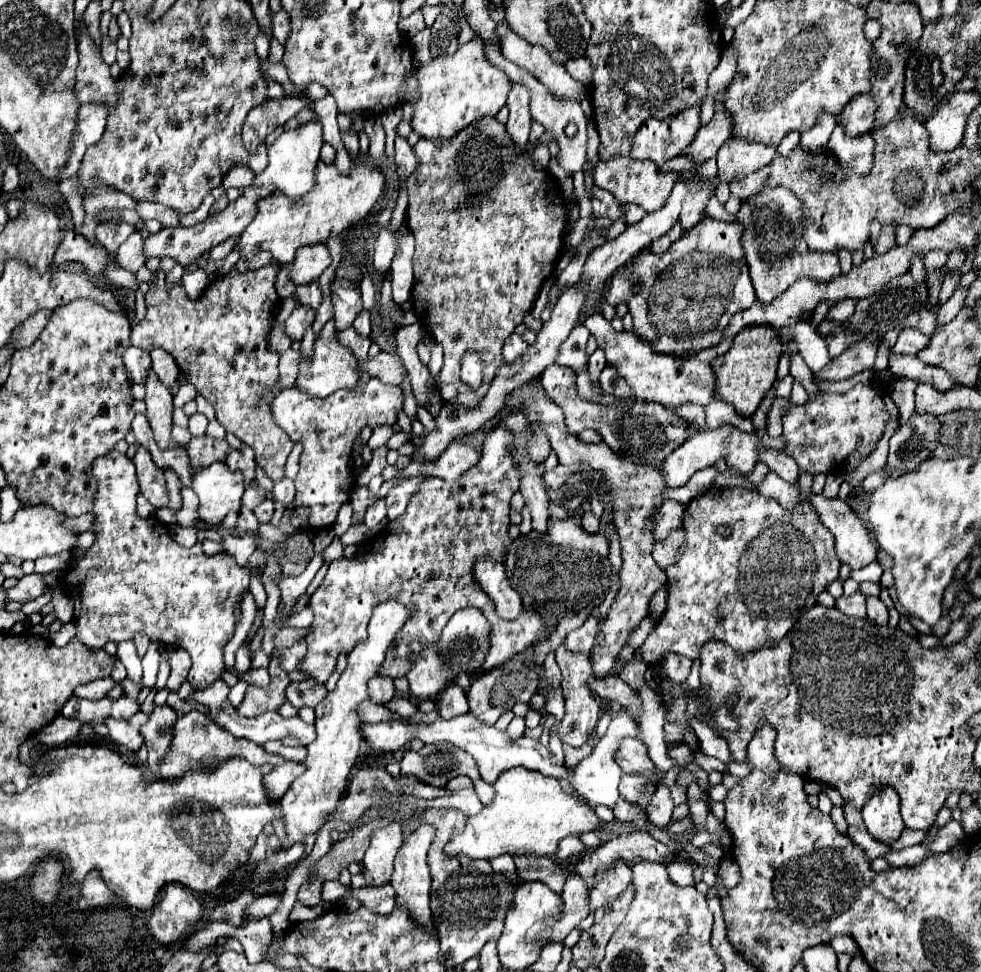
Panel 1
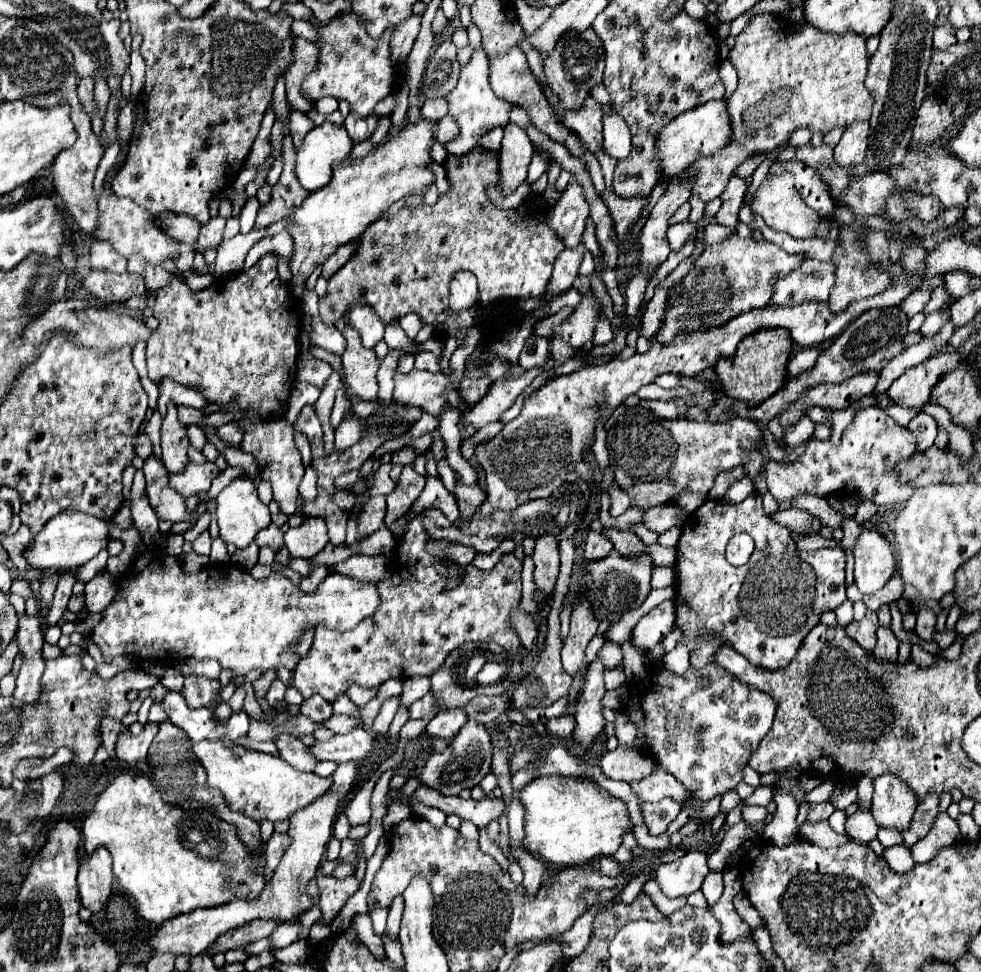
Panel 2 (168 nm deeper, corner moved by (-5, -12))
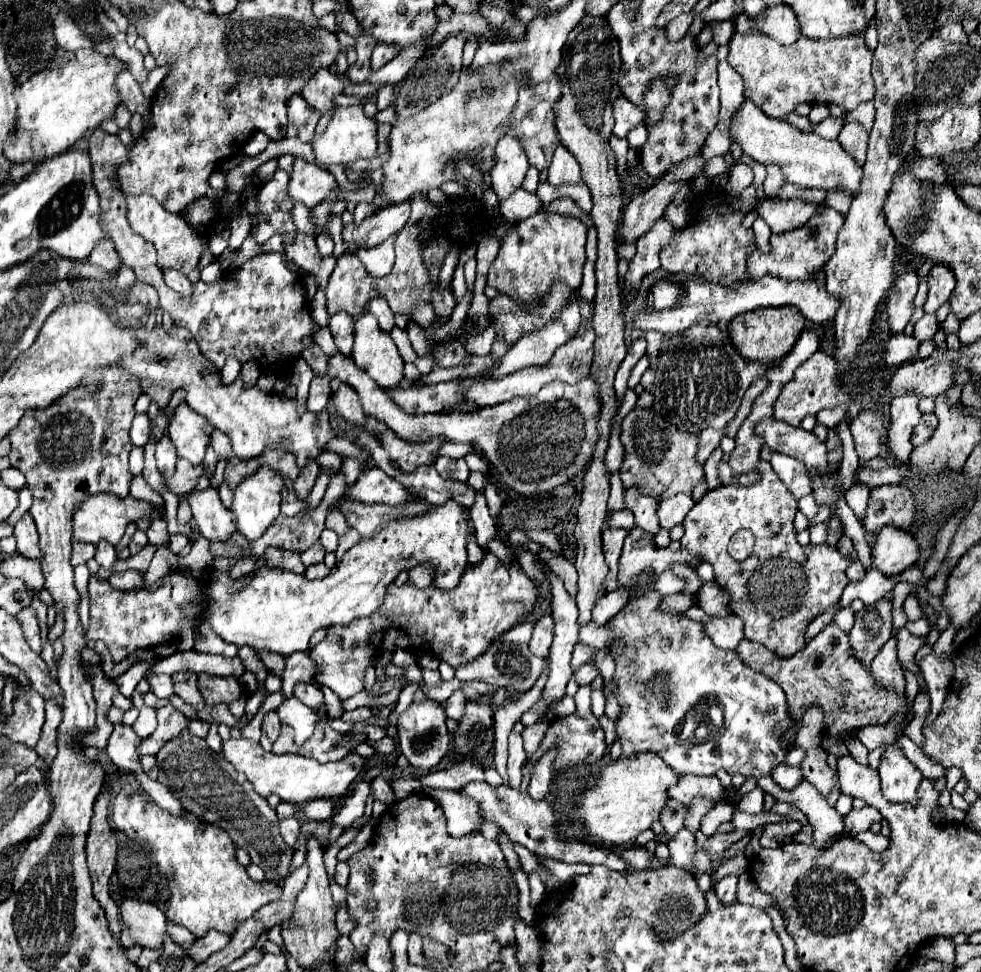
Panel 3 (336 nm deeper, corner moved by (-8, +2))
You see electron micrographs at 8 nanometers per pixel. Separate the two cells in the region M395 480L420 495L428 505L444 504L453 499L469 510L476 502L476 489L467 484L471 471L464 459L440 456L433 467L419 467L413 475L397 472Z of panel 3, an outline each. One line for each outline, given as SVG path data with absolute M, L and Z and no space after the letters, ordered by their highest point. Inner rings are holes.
M440 456L434 463L438 474L442 478L448 480L457 480L460 482L467 482L468 477L471 476L471 471L468 469L464 459L449 458L449 456Z
M419 467L413 475L397 473L395 480L420 495L428 505L444 504L453 499L469 510L476 502L476 489L467 482L442 478L435 467Z

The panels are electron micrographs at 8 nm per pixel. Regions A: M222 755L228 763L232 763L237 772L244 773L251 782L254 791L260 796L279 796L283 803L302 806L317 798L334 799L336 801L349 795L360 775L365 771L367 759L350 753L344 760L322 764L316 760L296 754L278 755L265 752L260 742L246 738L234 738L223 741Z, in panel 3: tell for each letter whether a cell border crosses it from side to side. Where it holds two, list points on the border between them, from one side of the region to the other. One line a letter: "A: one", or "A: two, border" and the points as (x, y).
A: one

